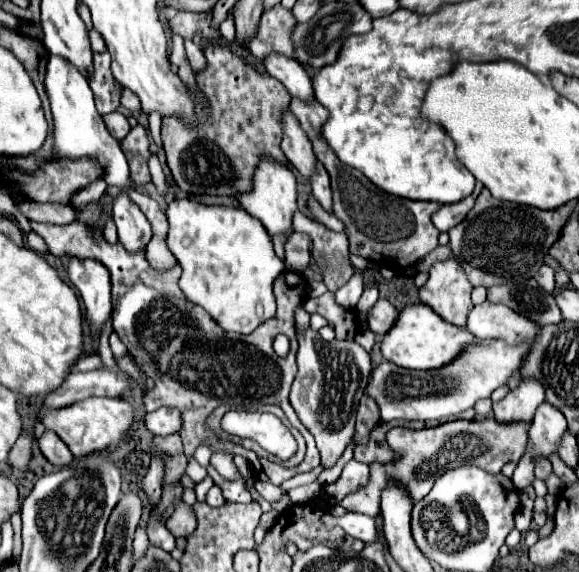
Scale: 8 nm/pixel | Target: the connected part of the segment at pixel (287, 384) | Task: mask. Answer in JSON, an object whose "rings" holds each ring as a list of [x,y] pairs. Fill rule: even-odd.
{"rings":[[[31,222],[31,228],[45,240],[53,256],[71,254],[77,258],[91,258],[101,262],[109,270],[111,286],[113,286],[111,290],[113,292],[113,330],[127,346],[129,354],[133,354],[137,366],[153,380],[159,380],[159,384],[167,384],[167,406],[179,408],[183,418],[179,436],[183,440],[187,458],[193,456],[195,448],[203,440],[211,442],[211,430],[207,426],[207,418],[217,406],[277,404],[283,408],[289,422],[305,436],[307,440],[305,460],[295,468],[285,468],[285,466],[271,466],[269,460],[257,456],[255,452],[233,452],[233,454],[241,454],[243,458],[247,458],[251,462],[255,476],[275,486],[279,486],[287,478],[293,478],[299,472],[309,472],[321,464],[319,450],[315,446],[311,432],[299,422],[289,402],[289,390],[293,384],[293,376],[297,374],[295,310],[301,308],[307,298],[307,282],[301,274],[283,272],[277,276],[273,284],[273,290],[277,296],[275,318],[263,322],[249,336],[223,334],[221,328],[207,316],[207,312],[203,312],[203,308],[199,308],[197,304],[189,302],[181,292],[181,288],[177,286],[181,276],[179,266],[167,272],[157,272],[147,264],[145,252],[129,254],[119,242],[111,246],[105,242],[101,228],[99,232],[87,232],[87,228],[83,228],[83,224],[79,222],[73,222],[67,226],[53,226],[53,224],[49,226],[49,224]],[[277,334],[285,334],[291,340],[291,352],[287,358],[279,358],[271,348],[273,338]]]}

